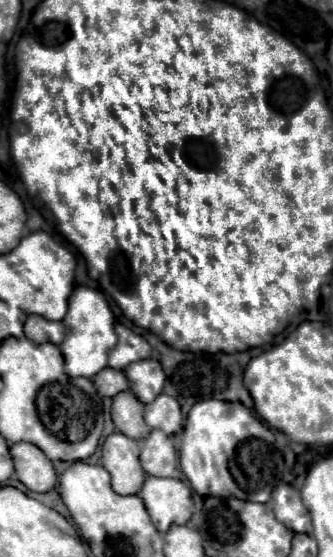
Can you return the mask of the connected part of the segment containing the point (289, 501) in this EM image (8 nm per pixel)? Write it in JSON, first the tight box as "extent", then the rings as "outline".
{"extent":[271,482,313,534],"outline":[[[285,482],[277,484],[275,492],[271,496],[271,502],[273,502],[275,516],[283,524],[287,524],[287,528],[291,528],[293,532],[313,534],[309,510],[303,506],[297,488],[293,488],[291,484],[285,484]]]}

